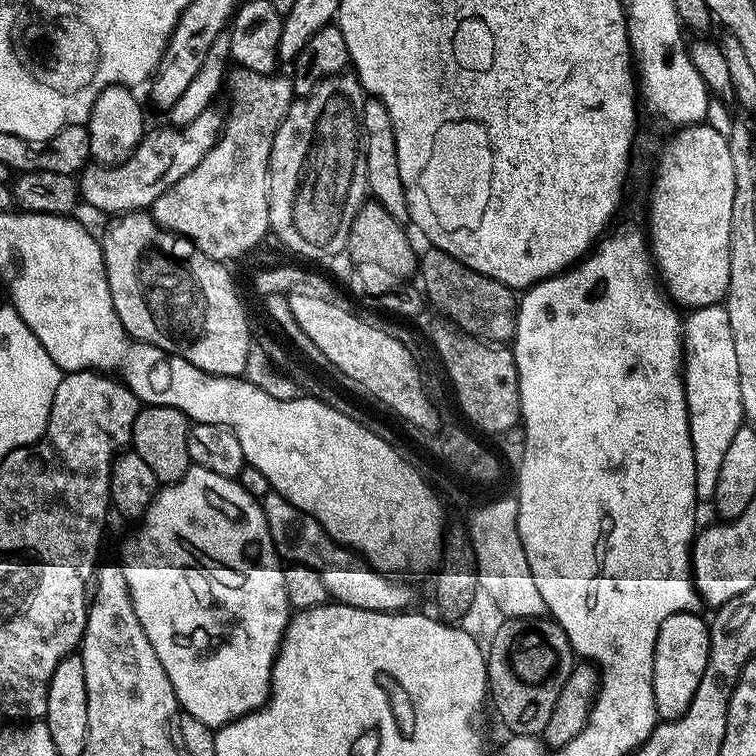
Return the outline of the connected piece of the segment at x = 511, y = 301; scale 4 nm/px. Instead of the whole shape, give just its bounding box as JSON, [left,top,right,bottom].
[418,247,517,346]

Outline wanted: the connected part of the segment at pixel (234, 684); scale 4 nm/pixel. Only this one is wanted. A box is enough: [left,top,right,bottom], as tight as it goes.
[122,467,290,730]

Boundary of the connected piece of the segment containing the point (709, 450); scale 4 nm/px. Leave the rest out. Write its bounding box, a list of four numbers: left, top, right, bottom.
[683,303,745,501]

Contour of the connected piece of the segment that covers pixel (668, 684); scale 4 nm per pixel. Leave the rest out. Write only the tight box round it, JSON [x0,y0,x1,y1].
[652,612,710,721]

